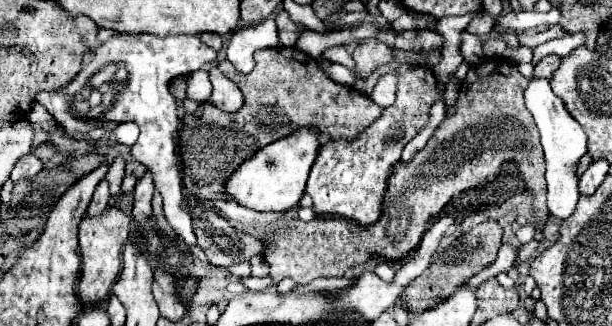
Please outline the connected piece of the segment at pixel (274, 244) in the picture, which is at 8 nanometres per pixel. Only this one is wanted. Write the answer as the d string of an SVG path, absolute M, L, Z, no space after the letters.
M491 58L487 62L481 62L477 66L469 68L469 74L459 90L459 100L449 110L447 118L439 124L435 134L429 138L427 146L417 152L417 156L409 164L397 162L393 168L393 174L389 178L389 186L383 200L383 212L379 220L371 226L357 226L355 222L349 222L345 218L313 218L307 224L299 224L299 220L289 222L285 228L279 228L263 238L263 254L269 264L269 276L273 282L281 282L283 278L293 278L297 284L309 284L315 278L331 278L331 276L343 276L349 266L365 264L371 254L379 254L391 262L397 262L405 258L411 250L415 250L427 230L427 224L431 218L439 216L443 206L457 194L477 188L492 182L501 171L505 162L519 164L521 180L527 190L533 192L533 218L545 220L547 204L545 204L545 160L540 144L539 132L535 128L533 116L525 106L523 92L529 84L529 78L523 78L515 64L509 62L495 62L499 58Z

